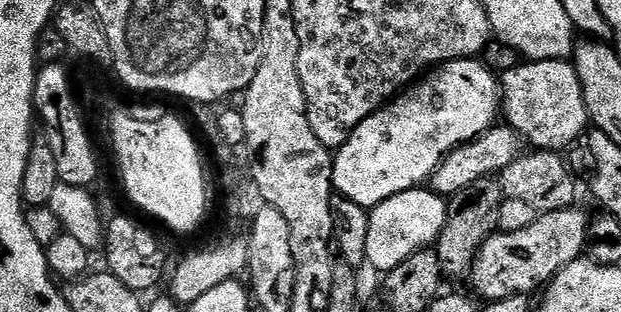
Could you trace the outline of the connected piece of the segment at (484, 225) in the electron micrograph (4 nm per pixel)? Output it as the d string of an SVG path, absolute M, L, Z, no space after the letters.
M492 177L475 182L460 197L448 202L446 224L435 242L438 260L448 278L466 276L470 272L481 245L499 228L504 198L502 182Z

